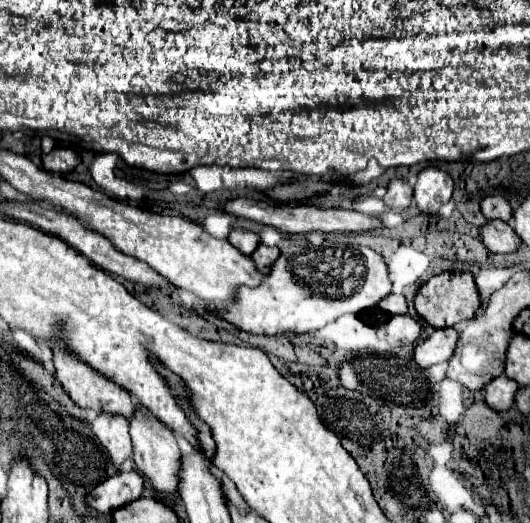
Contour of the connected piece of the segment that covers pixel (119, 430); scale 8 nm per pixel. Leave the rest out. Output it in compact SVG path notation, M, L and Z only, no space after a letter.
M99 413L93 421L93 433L99 437L101 445L111 455L111 461L117 469L125 459L131 459L131 439L129 439L129 421L123 415Z

